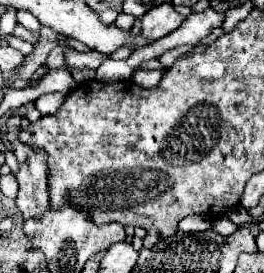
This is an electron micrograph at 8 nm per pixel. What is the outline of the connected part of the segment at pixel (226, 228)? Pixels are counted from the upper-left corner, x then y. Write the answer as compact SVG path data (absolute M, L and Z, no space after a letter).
M221 217L212 223L212 229L222 236L229 236L237 229L237 226L228 218Z

